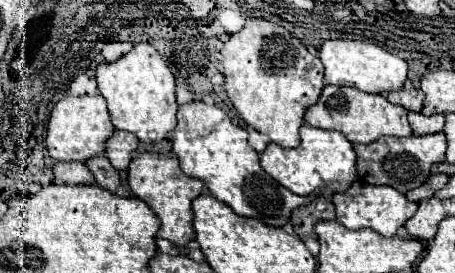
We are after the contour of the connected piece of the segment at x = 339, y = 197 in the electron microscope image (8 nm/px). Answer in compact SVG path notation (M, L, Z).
M355 182L347 194L333 194L333 204L337 210L337 222L347 226L349 230L361 230L371 228L379 232L385 238L391 238L397 234L397 228L401 228L415 212L417 204L409 202L401 192L389 186L371 186L365 182Z

